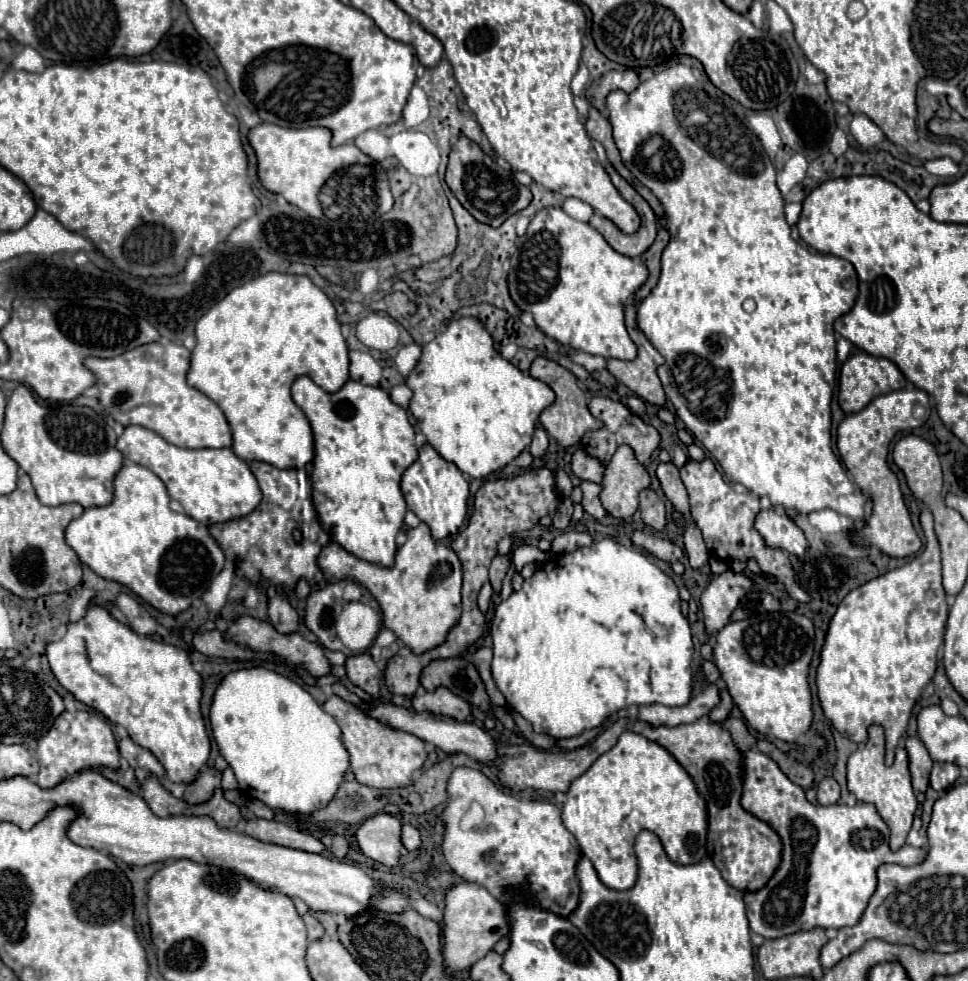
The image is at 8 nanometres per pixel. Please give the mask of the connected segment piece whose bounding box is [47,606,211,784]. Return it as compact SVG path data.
M91 606L85 618L67 624L67 634L61 640L47 644L47 658L61 686L67 688L85 706L105 714L111 722L121 724L133 742L157 756L171 782L191 784L191 780L195 780L201 766L209 760L211 742L199 706L203 696L203 682L185 650L155 642L147 636L139 636L127 624L115 620L107 608Z

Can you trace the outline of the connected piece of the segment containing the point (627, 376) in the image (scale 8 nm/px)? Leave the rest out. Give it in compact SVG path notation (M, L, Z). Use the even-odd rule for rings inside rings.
M633 302L627 304L625 310L625 326L635 340L639 354L635 360L607 360L607 370L615 376L617 382L625 384L629 390L633 390L641 400L663 406L665 404L665 392L657 376L657 368L665 362L663 356L653 348L653 344L645 338L645 334L639 330L635 322L637 306Z

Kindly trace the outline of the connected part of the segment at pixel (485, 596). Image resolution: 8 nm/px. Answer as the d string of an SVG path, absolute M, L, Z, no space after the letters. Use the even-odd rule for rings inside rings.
M486 582L485 586L481 588L481 592L479 592L479 608L481 608L483 614L487 614L487 610L489 610L489 602L491 602L491 594L493 593L492 586L489 582Z

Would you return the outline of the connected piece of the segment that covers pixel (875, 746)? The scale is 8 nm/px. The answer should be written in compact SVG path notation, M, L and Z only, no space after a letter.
M879 724L869 728L869 740L849 756L847 762L847 788L857 796L859 802L869 802L877 808L879 816L887 822L891 830L891 850L899 850L905 844L905 838L911 830L913 816L917 810L917 798L911 788L911 774L909 774L909 758L905 748L897 748L895 764L889 768L885 766L885 732Z

